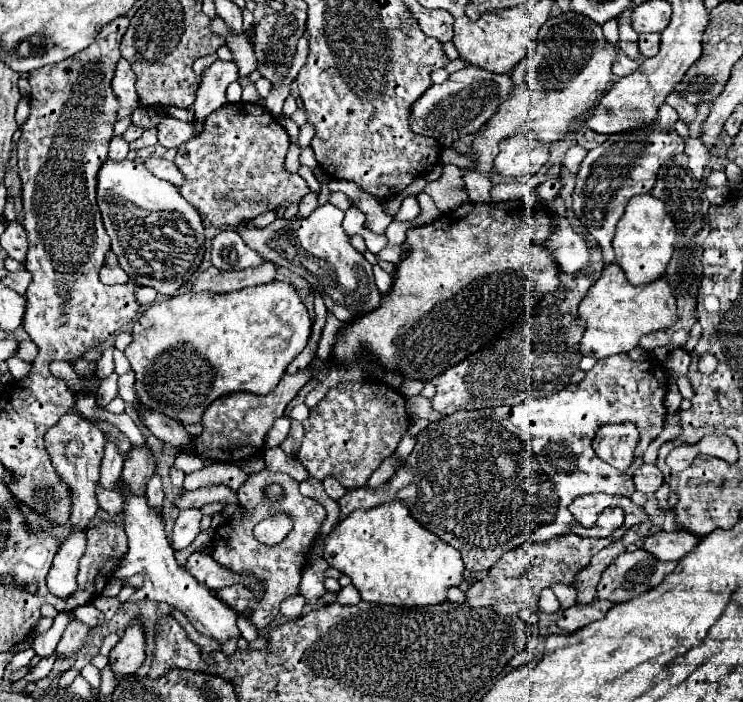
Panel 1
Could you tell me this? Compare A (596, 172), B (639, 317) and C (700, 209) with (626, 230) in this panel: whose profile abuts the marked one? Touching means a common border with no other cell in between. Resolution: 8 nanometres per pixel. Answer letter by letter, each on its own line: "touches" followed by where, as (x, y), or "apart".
A: touches (619, 220)
B: touches (632, 283)
C: touches (674, 226)

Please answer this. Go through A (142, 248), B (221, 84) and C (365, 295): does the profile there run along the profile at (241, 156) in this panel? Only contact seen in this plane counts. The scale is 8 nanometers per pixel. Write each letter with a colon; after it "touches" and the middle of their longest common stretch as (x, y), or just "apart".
A: touches (182, 195)
B: touches (211, 112)
C: touches (242, 222)

